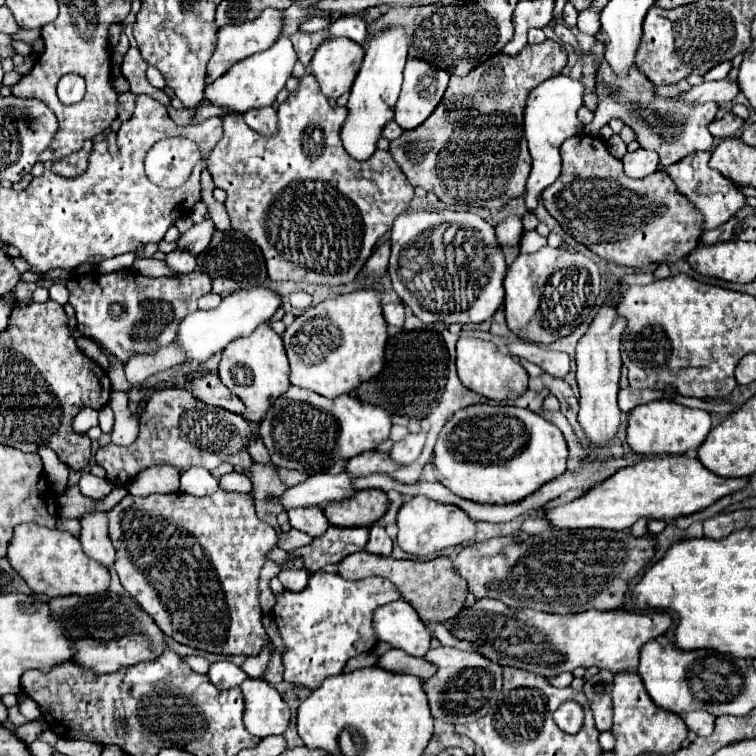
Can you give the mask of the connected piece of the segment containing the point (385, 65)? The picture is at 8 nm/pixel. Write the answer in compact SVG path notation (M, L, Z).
M386 28L378 32L366 48L366 56L362 68L354 80L350 100L348 100L348 118L342 124L340 140L344 150L354 158L364 162L376 152L376 144L382 136L384 126L394 118L394 106L400 94L402 70L408 58L408 42L402 28Z

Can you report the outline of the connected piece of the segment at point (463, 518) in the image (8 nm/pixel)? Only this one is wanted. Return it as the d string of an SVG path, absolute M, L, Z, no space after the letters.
M414 496L408 502L404 502L398 512L396 526L398 526L398 546L414 556L428 556L450 546L472 542L476 534L476 522L470 520L470 516L466 516L464 510L452 504L438 504L434 500L428 500L426 496Z

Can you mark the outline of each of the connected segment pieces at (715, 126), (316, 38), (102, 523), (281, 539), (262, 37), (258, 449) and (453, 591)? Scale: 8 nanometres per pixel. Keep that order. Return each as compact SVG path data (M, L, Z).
M728 112L722 120L714 120L714 122L708 126L708 130L710 130L710 134L716 136L716 138L726 138L726 136L732 136L736 130L740 130L742 126L744 126L744 120L738 118L738 116L734 116L732 112Z
M322 30L322 32L296 32L296 34L292 34L290 36L292 38L292 44L294 44L294 50L296 50L296 54L298 54L298 60L304 64L304 66L308 66L310 64L310 60L312 60L312 56L314 56L314 52L318 50L318 46L324 42L324 40L328 40L328 34Z
M96 510L96 512L84 514L80 524L82 524L80 542L82 542L86 556L100 562L106 568L112 568L114 558L116 558L116 550L110 542L110 536L108 536L106 512Z
M292 528L290 532L284 532L284 534L280 534L280 536L278 536L278 546L280 546L282 550L290 552L290 550L294 550L294 548L306 546L310 540L312 540L312 538L310 538L308 534L304 534L304 532L300 532L300 530L294 530L294 528Z
M264 10L256 20L252 22L242 22L238 26L224 26L220 28L220 34L218 34L218 42L216 42L216 48L212 52L212 58L208 62L208 72L206 72L206 84L212 84L216 78L220 78L222 74L226 74L230 70L230 66L234 66L236 62L256 54L256 52L262 52L266 48L270 48L270 44L280 36L284 28L284 20L282 20L282 12L280 10Z
M260 438L250 440L250 444L248 444L248 454L250 454L252 460L256 460L256 462L262 462L262 464L268 464L268 462L270 462L270 456L268 456L268 452L266 452L266 448L264 448L264 444L262 444Z
M362 550L362 552L346 556L338 564L338 572L346 580L358 580L358 578L366 578L366 576L388 578L390 582L396 584L402 598L414 606L414 610L418 612L418 616L424 622L430 622L430 620L446 622L450 618L456 618L458 612L464 608L464 602L468 596L466 580L462 576L458 576L458 572L454 570L452 560L448 556L438 556L428 562L418 562L418 560L394 560L392 556L376 556L376 554Z

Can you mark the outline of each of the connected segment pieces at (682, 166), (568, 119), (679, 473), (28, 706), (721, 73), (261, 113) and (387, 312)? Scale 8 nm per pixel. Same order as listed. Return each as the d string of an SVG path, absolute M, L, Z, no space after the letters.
M694 152L690 156L686 156L684 160L664 168L670 174L670 178L676 182L678 190L684 196L688 196L702 210L704 230L718 228L722 222L728 222L738 210L742 210L746 206L746 196L742 194L742 190L734 182L730 182L722 174L718 174L718 170L712 170L708 166L708 158L710 158L710 152Z
M560 74L560 76L554 76L550 80L542 82L538 88L534 88L526 100L524 134L526 134L530 156L534 160L532 172L528 178L528 188L526 188L528 210L536 208L538 196L542 194L542 190L546 190L560 176L560 146L562 146L562 142L570 136L576 136L584 128L584 124L576 116L576 110L582 106L582 94L584 94L582 80L572 80L564 74Z
M652 456L652 458L642 458L634 466L626 466L612 474L608 480L602 484L586 490L582 496L574 498L572 502L548 508L544 512L544 518L554 526L554 528L608 528L608 530L628 530L638 518L654 518L654 520L676 520L680 516L688 516L694 512L700 512L708 508L712 502L740 490L746 486L746 478L720 478L706 470L698 458L694 456Z
M30 698L20 700L20 712L22 712L28 720L36 720L36 718L40 716L40 708L38 708L38 704L36 704L34 700L30 700Z
M722 62L722 66L714 66L710 72L704 74L706 80L724 80L732 68L732 62Z
M272 106L255 110L256 112L246 112L246 114L244 114L244 122L246 122L252 130L260 132L262 136L272 136L272 134L276 134L276 130L278 130L277 110Z
M386 304L384 306L384 318L390 326L402 328L402 324L404 324L404 306L402 304Z

